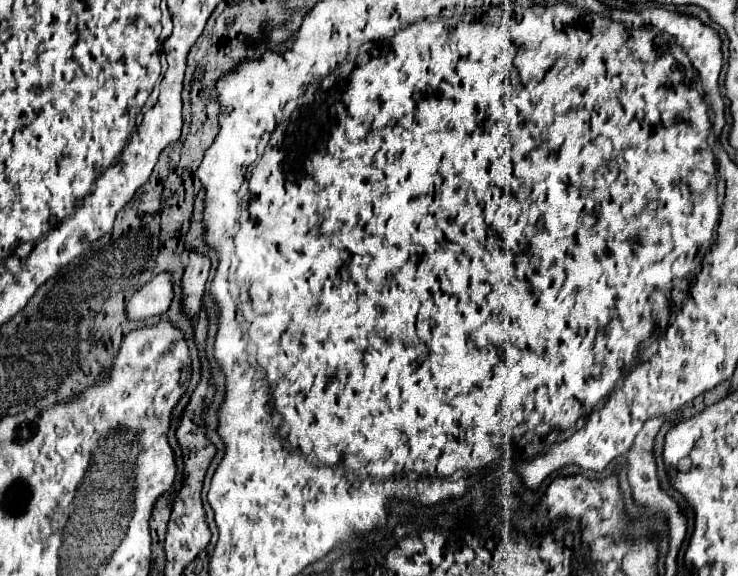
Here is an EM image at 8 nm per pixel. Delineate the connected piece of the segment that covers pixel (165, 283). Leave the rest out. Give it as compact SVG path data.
M168 273L150 279L138 293L130 299L126 307L126 319L130 323L140 323L144 319L156 319L166 313L172 301L172 281Z

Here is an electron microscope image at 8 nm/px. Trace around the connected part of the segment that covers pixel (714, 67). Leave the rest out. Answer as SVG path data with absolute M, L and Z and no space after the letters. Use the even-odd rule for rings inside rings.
M684 17L684 27L676 33L676 41L690 57L704 91L718 91L718 75L722 69L722 41L718 33L700 23L700 19Z

